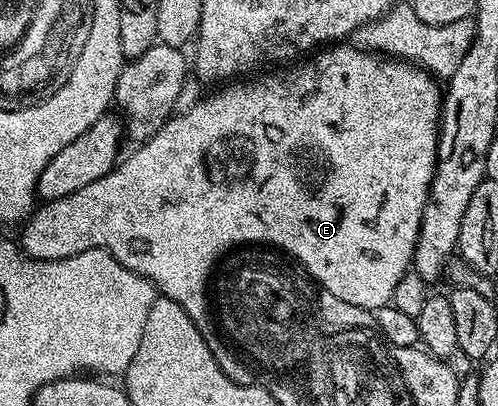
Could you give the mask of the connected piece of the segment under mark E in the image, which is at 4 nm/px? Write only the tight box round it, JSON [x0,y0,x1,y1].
[19,42,443,342]

